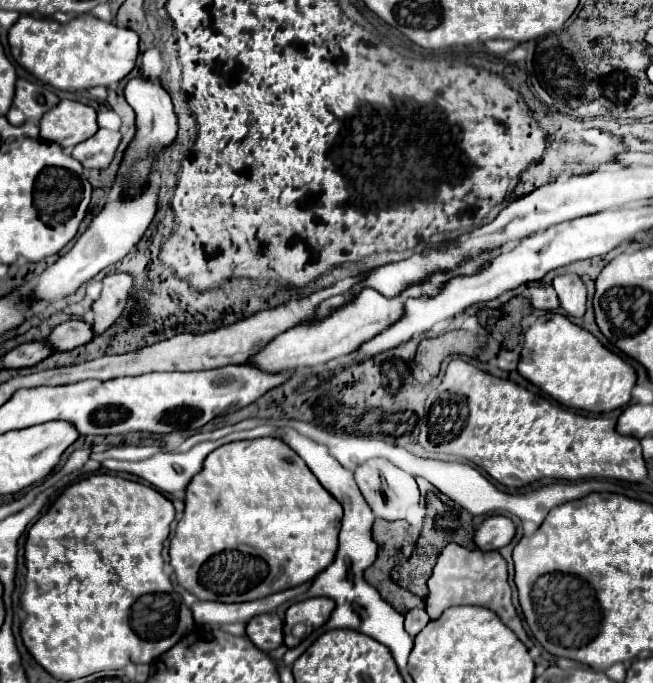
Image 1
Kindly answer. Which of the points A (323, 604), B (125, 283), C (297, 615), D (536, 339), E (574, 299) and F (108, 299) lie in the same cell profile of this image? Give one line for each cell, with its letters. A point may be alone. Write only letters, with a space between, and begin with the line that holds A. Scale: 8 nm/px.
A C
B F
D
E

